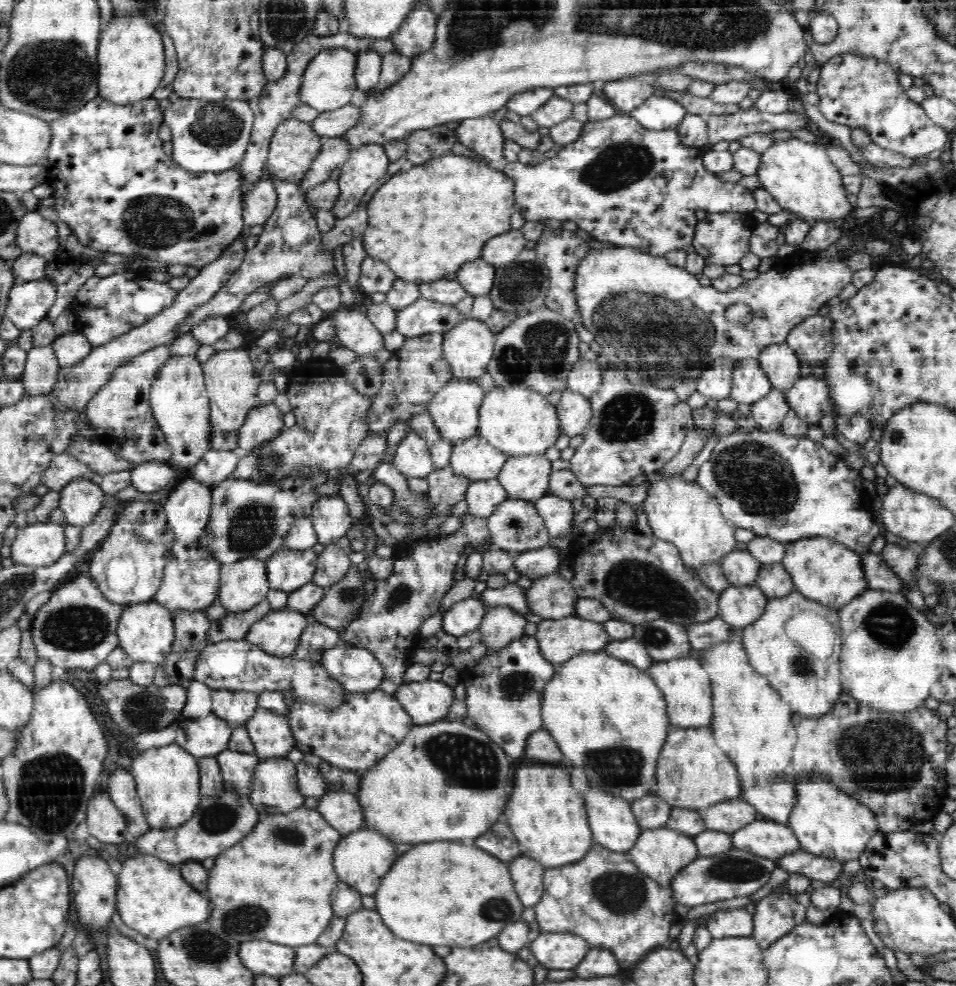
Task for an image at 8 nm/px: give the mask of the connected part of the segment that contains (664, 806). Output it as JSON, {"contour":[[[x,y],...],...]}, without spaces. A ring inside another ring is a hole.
{"contour":[[[647,796],[630,802],[632,812],[642,830],[654,830],[667,826],[672,807],[660,797]]]}

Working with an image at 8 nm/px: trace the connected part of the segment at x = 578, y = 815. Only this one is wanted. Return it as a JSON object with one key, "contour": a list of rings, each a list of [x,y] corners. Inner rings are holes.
{"contour":[[[522,766],[516,771],[515,786],[516,790],[512,790],[510,794],[510,800],[508,800],[508,806],[504,810],[504,816],[508,816],[507,824],[510,824],[510,828],[514,830],[517,842],[523,846],[524,854],[533,858],[545,869],[558,869],[562,866],[572,865],[576,862],[580,863],[584,857],[590,852],[594,845],[591,826],[588,824],[588,816],[586,816],[586,807],[584,806],[584,798],[580,794],[576,794],[570,786],[570,776],[568,776],[568,770],[566,768],[554,768],[554,766]]]}

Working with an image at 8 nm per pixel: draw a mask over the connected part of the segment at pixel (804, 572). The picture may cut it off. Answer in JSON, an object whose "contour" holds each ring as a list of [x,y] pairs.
{"contour":[[[828,537],[804,538],[786,543],[786,554],[782,556],[781,563],[792,577],[797,592],[838,611],[869,590],[860,555]]]}

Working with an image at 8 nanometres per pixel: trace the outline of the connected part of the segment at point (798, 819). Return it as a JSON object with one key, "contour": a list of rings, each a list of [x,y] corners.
{"contour":[[[828,780],[794,782],[798,790],[798,800],[787,825],[798,837],[800,848],[810,854],[834,859],[842,864],[858,859],[871,838],[879,832],[879,822],[871,807],[859,803],[852,795],[841,791]]]}

